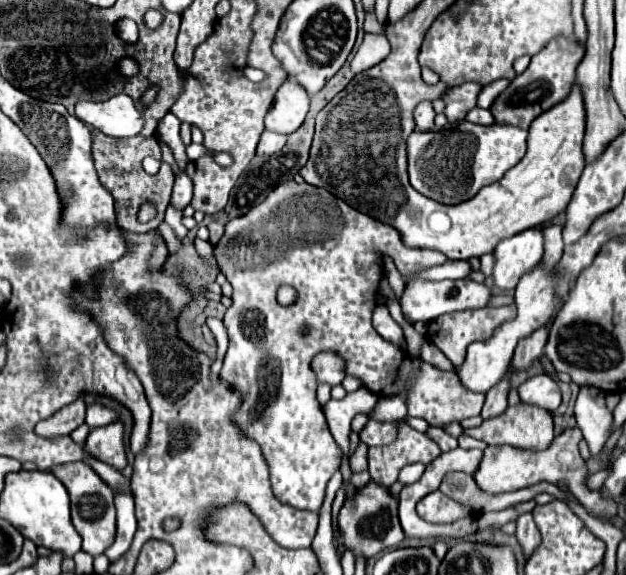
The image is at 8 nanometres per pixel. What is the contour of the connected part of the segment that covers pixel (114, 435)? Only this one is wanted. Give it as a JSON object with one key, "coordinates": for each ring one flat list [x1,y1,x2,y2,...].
{"coordinates":[[109,423,105,427,91,429,83,445,83,451,95,459,105,459,105,463,121,471,127,465,125,447,123,447,123,425]]}

